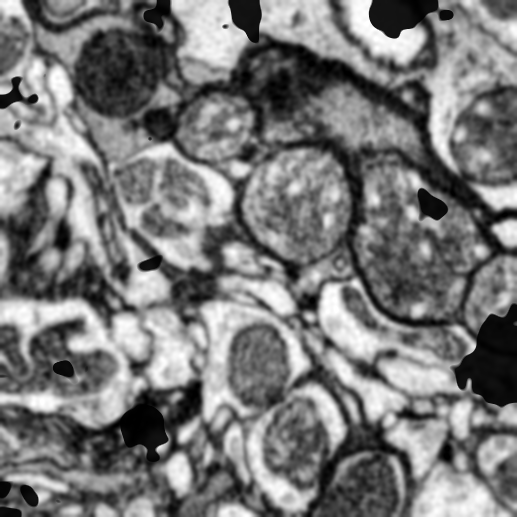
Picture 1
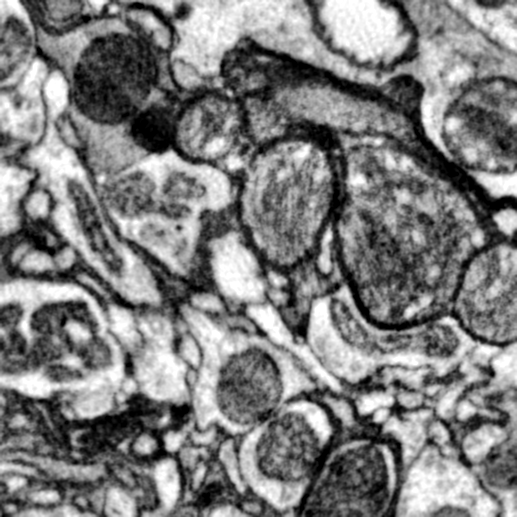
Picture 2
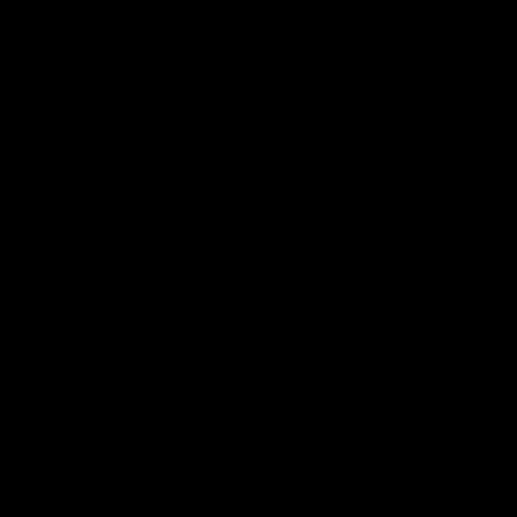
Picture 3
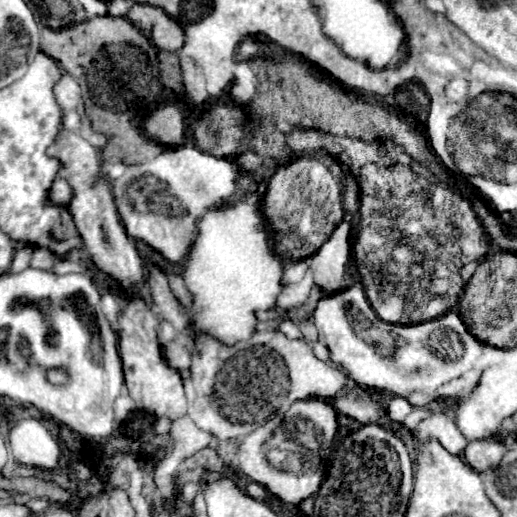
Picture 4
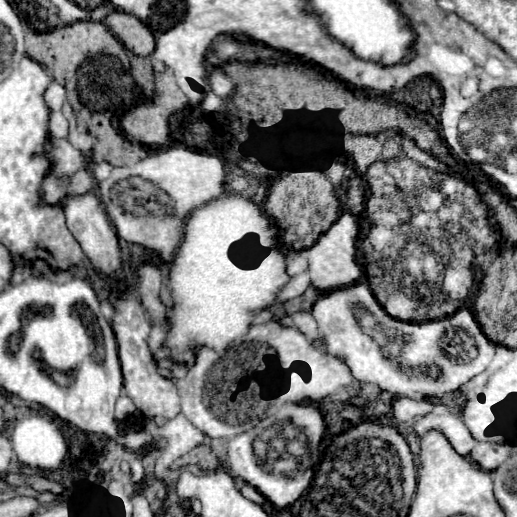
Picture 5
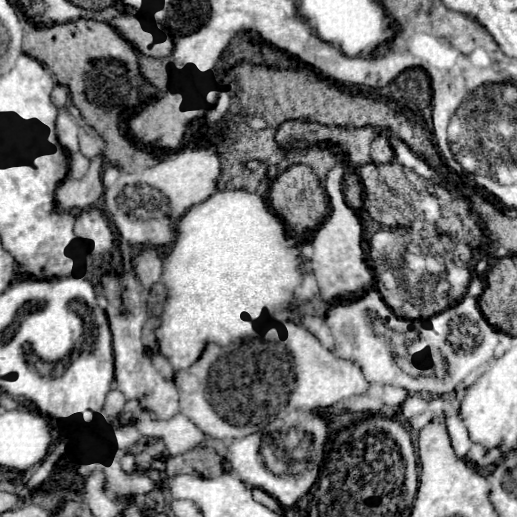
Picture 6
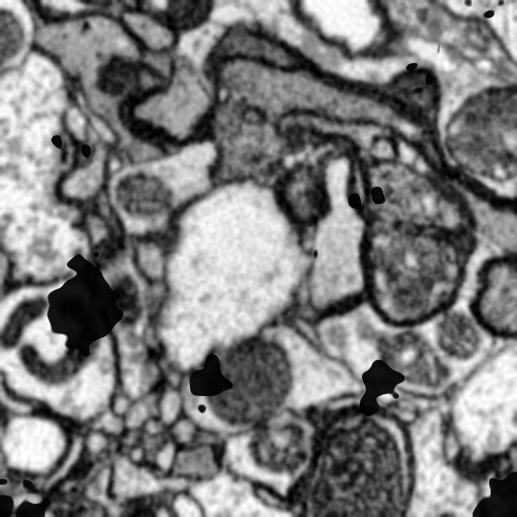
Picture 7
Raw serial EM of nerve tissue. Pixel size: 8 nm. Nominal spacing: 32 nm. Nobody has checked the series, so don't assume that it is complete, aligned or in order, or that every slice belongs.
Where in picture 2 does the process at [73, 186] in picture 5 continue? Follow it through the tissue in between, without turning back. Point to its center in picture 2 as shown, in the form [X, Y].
[39, 204]

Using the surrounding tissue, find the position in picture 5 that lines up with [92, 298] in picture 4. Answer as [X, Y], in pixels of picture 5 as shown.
[94, 306]

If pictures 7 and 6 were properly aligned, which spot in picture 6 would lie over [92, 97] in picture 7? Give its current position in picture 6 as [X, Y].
[85, 105]

